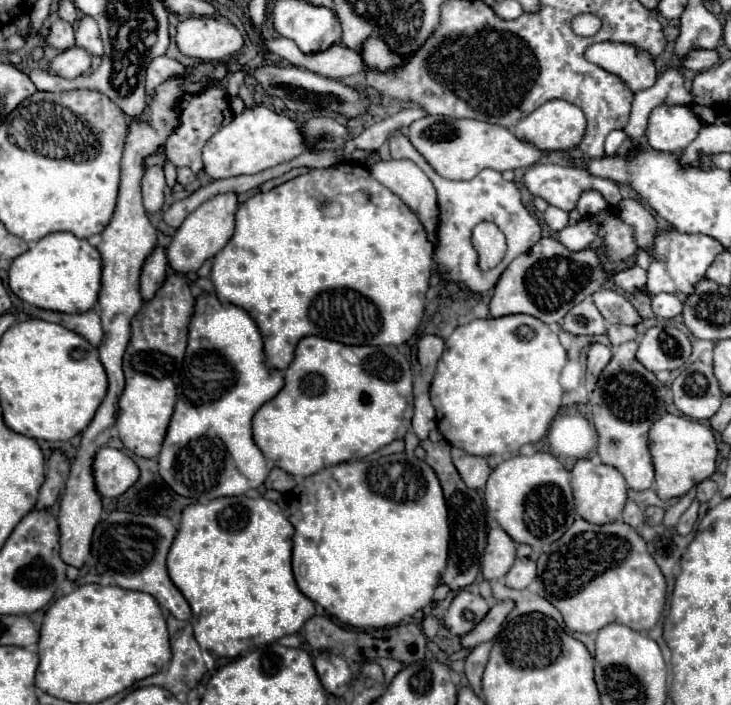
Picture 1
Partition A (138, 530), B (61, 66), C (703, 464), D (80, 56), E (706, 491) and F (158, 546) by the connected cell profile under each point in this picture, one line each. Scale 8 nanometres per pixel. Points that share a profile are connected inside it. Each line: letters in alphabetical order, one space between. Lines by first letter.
A F
B D
C
E

